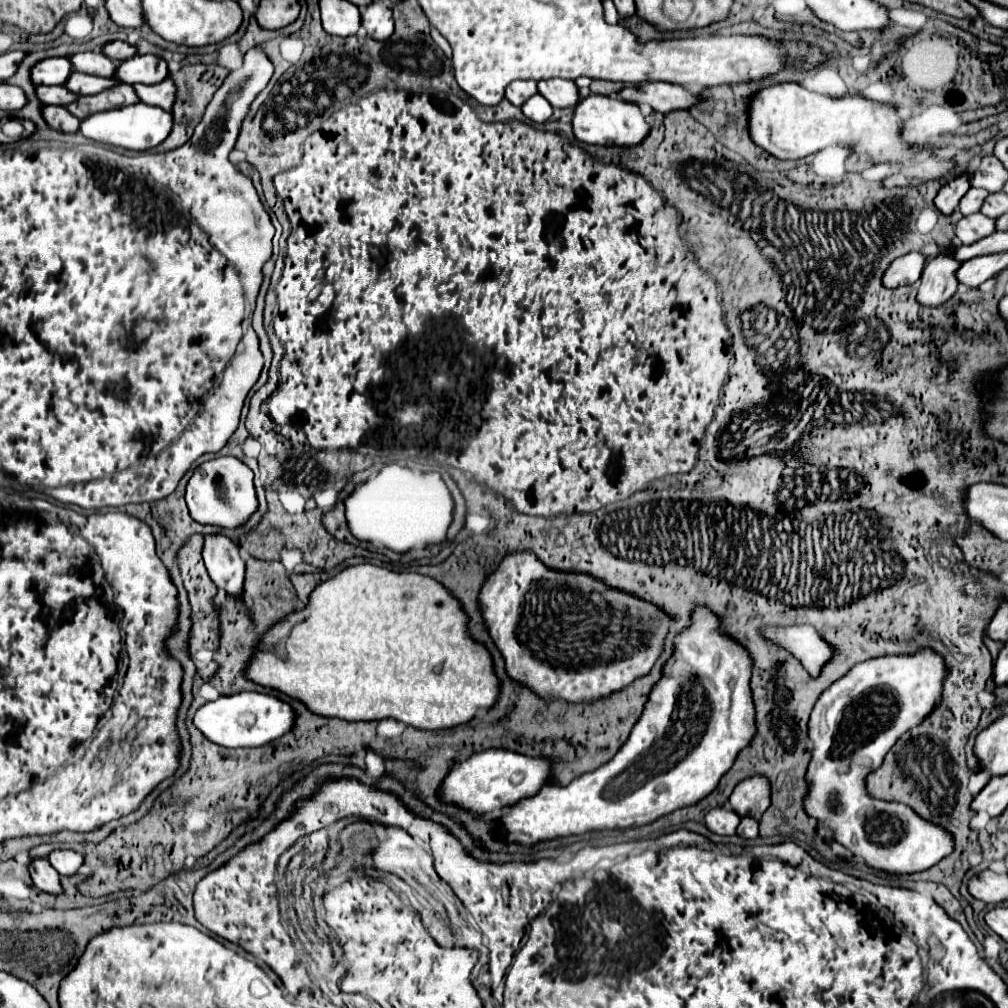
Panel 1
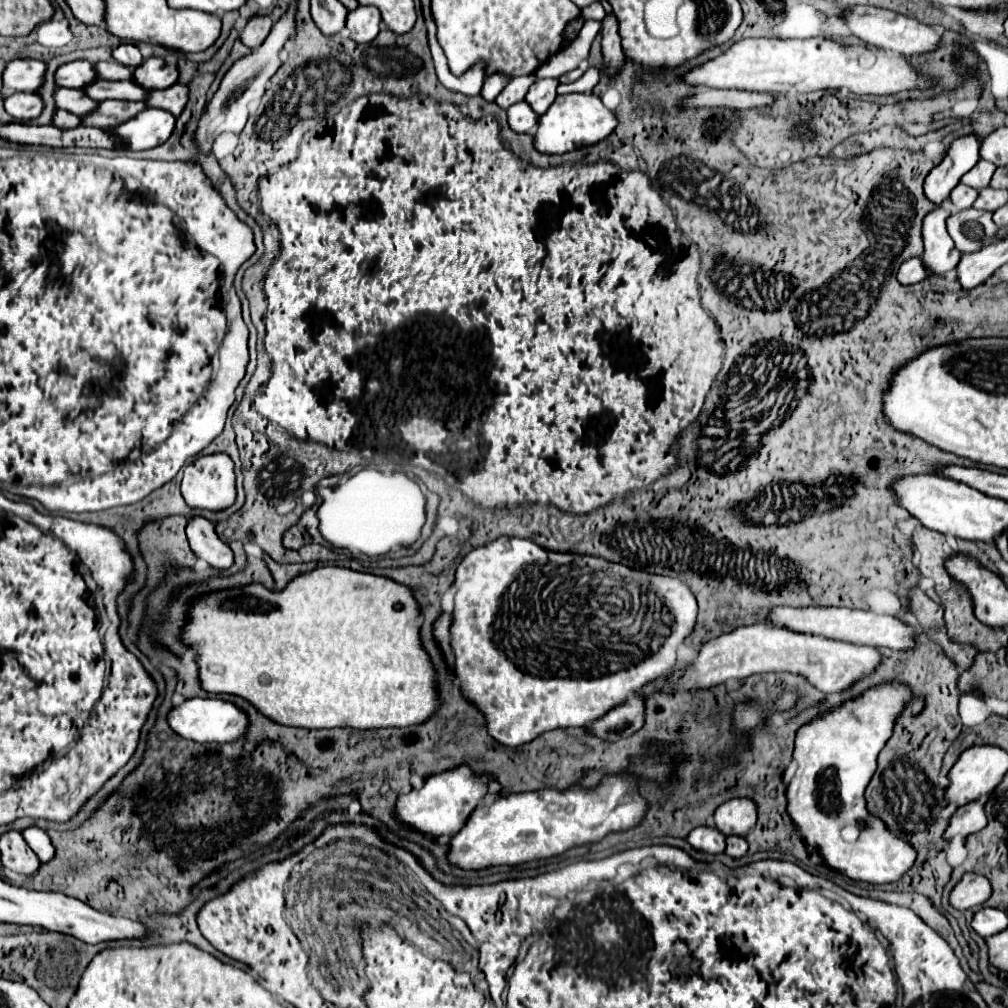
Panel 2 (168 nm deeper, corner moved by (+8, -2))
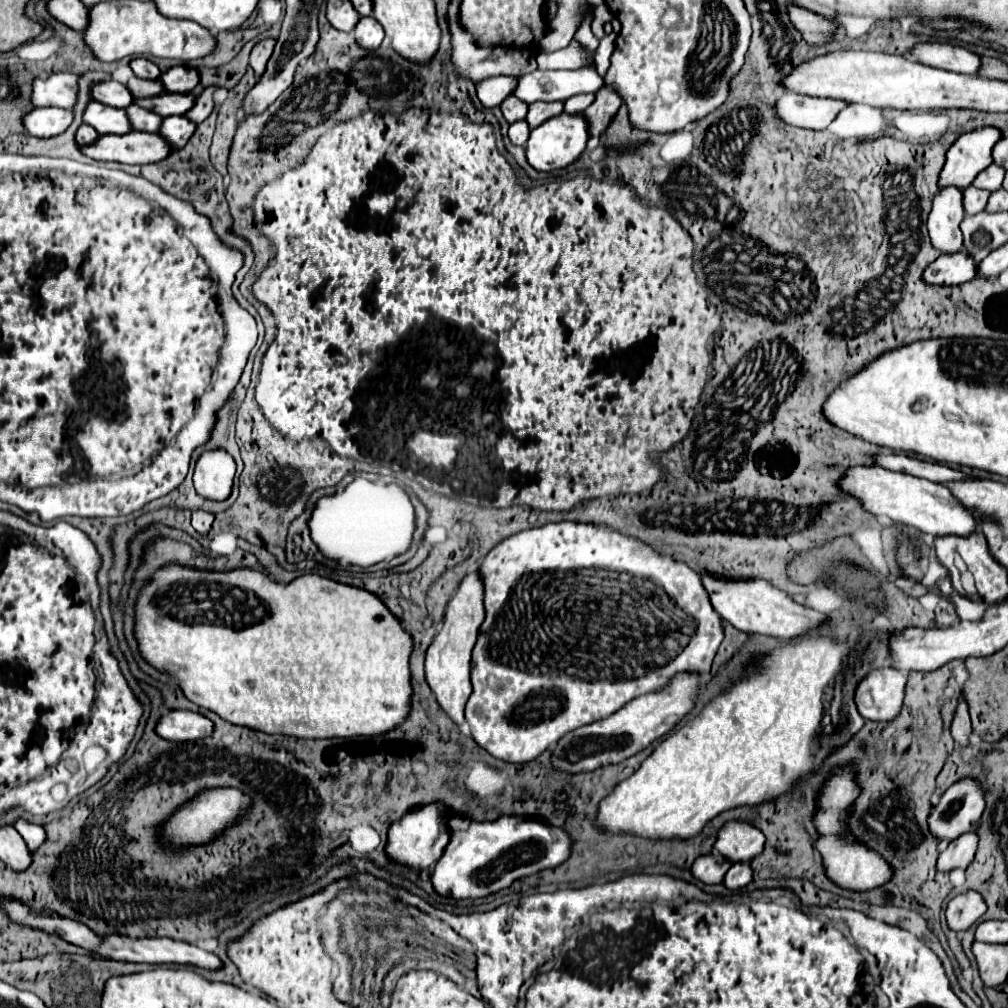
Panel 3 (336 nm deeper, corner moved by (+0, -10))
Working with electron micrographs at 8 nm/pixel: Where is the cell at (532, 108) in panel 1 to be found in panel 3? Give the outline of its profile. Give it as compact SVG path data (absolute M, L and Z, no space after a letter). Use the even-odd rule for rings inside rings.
M526 120L514 122L514 124L510 126L510 130L508 130L508 136L510 136L512 144L524 146L524 144L528 142L528 138L530 138L530 126L528 126L528 122L526 122Z

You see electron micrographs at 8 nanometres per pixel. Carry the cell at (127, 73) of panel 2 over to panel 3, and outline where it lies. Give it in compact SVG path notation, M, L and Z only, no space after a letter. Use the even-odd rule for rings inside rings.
M132 76L126 82L126 88L132 92L134 98L146 98L146 96L156 96L156 94L164 92L164 88L160 86L158 80L140 80L136 76Z

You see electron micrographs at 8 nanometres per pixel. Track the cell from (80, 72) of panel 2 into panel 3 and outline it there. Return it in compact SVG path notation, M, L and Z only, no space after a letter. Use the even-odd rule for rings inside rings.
M108 80L108 82L94 82L90 86L90 96L96 102L102 102L106 106L114 106L114 108L126 108L132 104L134 96L130 94L130 90L116 82L116 80Z

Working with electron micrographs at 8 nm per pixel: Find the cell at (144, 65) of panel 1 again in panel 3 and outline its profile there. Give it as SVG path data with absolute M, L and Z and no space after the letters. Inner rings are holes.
M172 66L166 72L162 72L158 80L162 82L166 92L188 94L198 86L198 72L196 68L188 68L188 66Z

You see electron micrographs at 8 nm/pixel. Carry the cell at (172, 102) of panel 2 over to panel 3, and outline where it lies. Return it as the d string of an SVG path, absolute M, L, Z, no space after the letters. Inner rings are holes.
M204 88L204 90L200 90L200 94L196 96L196 102L194 102L194 106L184 114L188 120L192 120L194 124L200 124L200 122L204 122L206 118L208 118L208 114L212 112L212 108L214 108L214 98L212 98L212 92L214 92L216 88Z

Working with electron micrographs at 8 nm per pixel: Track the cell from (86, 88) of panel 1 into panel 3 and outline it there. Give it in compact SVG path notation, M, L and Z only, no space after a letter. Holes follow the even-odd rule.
M162 92L150 98L136 98L134 104L148 108L152 112L156 112L158 116L166 118L166 116L174 116L174 114L184 114L186 110L190 110L190 106L194 104L196 94L170 94L170 92Z

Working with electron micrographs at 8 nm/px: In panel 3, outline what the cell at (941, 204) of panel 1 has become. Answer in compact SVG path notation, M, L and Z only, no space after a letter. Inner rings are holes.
M990 126L962 134L946 152L946 164L940 172L938 186L956 186L958 190L972 186L976 174L992 164L990 152L1000 138L1002 134Z

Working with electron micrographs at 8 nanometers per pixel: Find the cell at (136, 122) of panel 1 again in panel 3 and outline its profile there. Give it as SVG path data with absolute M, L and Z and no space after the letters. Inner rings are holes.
M168 116L162 120L162 126L158 132L164 136L164 140L170 144L172 150L178 150L190 140L194 130L196 130L196 124L192 124L188 118Z

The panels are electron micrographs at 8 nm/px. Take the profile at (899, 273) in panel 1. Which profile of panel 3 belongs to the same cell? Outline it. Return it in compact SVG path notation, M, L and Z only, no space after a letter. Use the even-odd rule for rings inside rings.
M942 254L922 274L930 286L958 286L976 276L976 262L968 254Z

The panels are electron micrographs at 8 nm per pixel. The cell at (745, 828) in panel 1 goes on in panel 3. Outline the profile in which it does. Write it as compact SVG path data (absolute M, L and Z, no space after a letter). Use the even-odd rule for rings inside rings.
M734 862L734 864L730 866L730 870L726 872L726 876L724 876L724 884L726 884L726 888L730 888L730 890L742 888L742 886L746 886L750 880L752 880L752 868L750 868L748 862Z

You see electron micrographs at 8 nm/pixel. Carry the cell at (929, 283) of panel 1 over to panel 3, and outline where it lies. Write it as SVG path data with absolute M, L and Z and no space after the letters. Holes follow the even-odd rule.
M952 186L940 190L940 196L934 198L934 206L928 216L928 232L936 250L942 254L958 254L962 250L962 218L962 192Z

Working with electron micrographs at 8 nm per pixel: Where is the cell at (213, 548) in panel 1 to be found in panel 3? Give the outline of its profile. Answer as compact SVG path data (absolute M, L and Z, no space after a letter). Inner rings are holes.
M202 510L192 512L192 526L200 536L208 536L212 522L214 522L214 514L208 514L208 512L202 512Z

